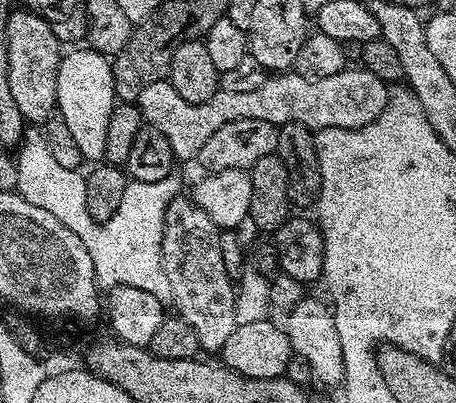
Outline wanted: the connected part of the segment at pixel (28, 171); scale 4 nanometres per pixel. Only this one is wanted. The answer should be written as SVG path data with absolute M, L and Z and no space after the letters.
M30 126L25 129L17 151L19 152L18 154L16 153L18 174L16 190L28 202L33 203L34 206L41 207L42 210L49 211L68 230L72 230L78 235L83 245L86 246L91 261L94 262L97 285L106 290L116 285L135 286L140 290L145 290L148 294L152 294L154 298L165 304L165 306L169 305L172 301L173 291L170 290L170 282L167 281L166 272L162 270L162 226L165 225L167 206L181 193L179 175L173 172L157 182L129 181L117 212L108 220L98 222L90 216L88 206L86 206L85 175L75 168L61 166L55 161L54 154L50 153L43 131L39 127Z

